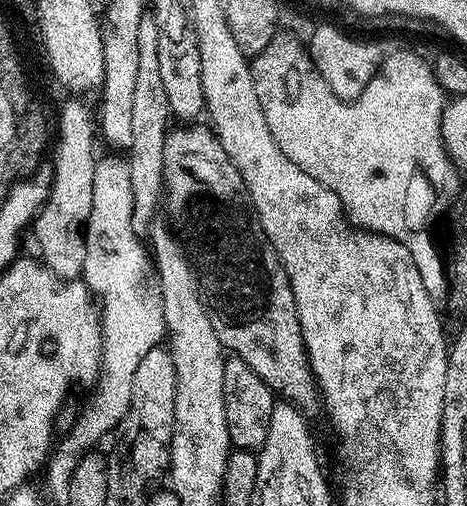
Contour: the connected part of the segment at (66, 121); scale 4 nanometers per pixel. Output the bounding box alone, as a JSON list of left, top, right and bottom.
[32,98,96,280]

